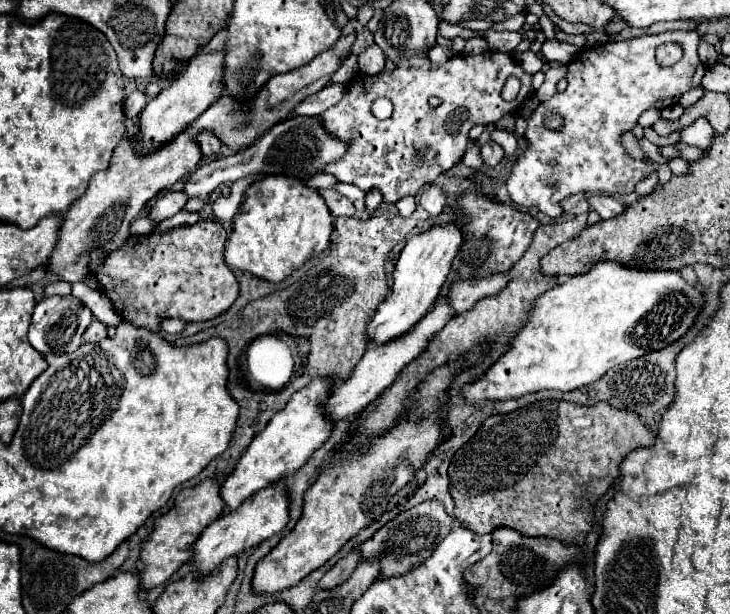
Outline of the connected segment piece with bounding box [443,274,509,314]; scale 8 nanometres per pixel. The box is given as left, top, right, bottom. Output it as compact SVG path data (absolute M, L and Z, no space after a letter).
M495 274L489 278L473 278L473 280L457 280L445 292L445 302L459 314L475 306L477 300L485 296L497 294L507 284L507 274Z

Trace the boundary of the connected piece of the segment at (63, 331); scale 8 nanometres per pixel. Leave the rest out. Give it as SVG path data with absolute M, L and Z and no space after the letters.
M71 294L43 298L41 302L37 302L33 310L33 322L29 326L29 342L43 356L75 352L81 346L81 334L91 324L91 320L93 320L93 312L89 312L89 308L85 308L85 304L81 304L81 300L77 300Z

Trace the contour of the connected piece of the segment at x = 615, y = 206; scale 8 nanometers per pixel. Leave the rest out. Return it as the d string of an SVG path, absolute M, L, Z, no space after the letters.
M591 194L587 202L589 202L589 208L597 210L603 220L613 218L625 210L625 206L619 200L615 200L613 196L607 196L607 194Z

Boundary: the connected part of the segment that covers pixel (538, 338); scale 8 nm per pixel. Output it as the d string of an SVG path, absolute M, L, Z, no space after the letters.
M615 262L595 264L589 272L567 278L565 282L543 292L529 312L527 322L517 330L507 350L497 362L475 382L465 384L459 392L467 404L483 404L489 400L521 398L541 390L569 392L599 380L609 368L625 364L653 350L661 350L681 338L693 324L697 312L703 306L701 290L689 286L679 272L649 272L627 268Z

